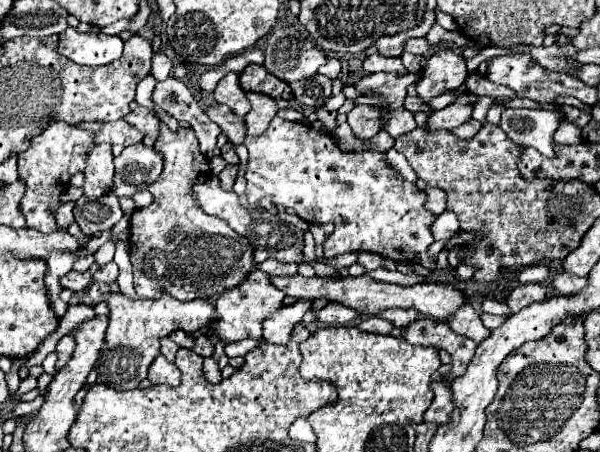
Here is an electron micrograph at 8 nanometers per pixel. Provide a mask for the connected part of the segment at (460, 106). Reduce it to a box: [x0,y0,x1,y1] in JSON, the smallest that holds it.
[426,92,478,130]

